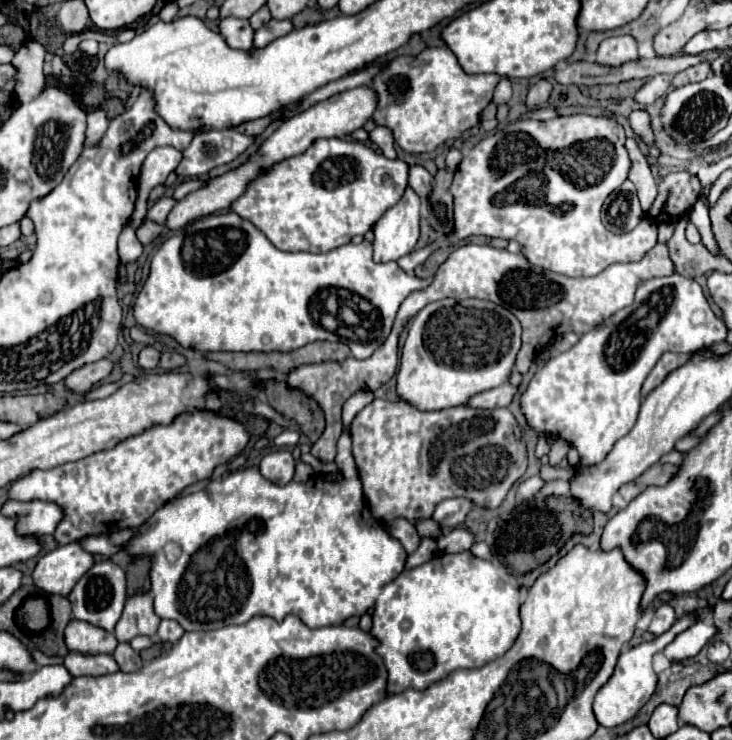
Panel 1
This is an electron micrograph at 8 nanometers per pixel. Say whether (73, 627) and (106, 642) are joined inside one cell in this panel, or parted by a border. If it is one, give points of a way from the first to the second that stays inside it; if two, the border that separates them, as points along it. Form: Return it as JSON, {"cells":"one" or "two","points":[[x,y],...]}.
{"cells":"one","points":[[92,634],[98,646]]}

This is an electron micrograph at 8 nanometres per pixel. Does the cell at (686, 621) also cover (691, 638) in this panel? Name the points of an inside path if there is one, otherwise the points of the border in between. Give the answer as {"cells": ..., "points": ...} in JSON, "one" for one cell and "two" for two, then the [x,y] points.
{"cells":"two","points":[[662,651],[667,644],[670,644],[675,639],[678,633],[684,632],[697,620]]}

